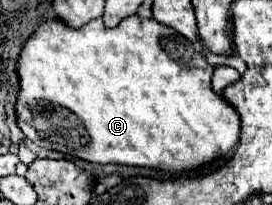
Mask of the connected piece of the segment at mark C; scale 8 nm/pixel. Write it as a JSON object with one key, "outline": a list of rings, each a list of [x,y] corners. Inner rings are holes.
{"outline":[[[128,16],[124,18],[116,28],[108,30],[104,28],[102,20],[92,20],[84,24],[82,28],[68,28],[60,20],[50,20],[40,26],[32,34],[32,38],[24,44],[24,50],[20,52],[20,64],[18,64],[18,76],[20,76],[20,94],[16,102],[18,112],[18,126],[24,132],[28,140],[32,140],[40,148],[58,150],[62,154],[68,154],[72,158],[80,158],[92,164],[122,164],[122,166],[142,166],[142,168],[154,168],[162,170],[164,174],[180,174],[180,172],[196,172],[204,166],[214,164],[222,156],[226,156],[240,138],[240,118],[236,114],[236,108],[218,92],[212,90],[212,72],[214,68],[206,62],[202,48],[190,40],[186,40],[182,34],[174,32],[172,28],[156,22],[154,18],[138,18]]]}

